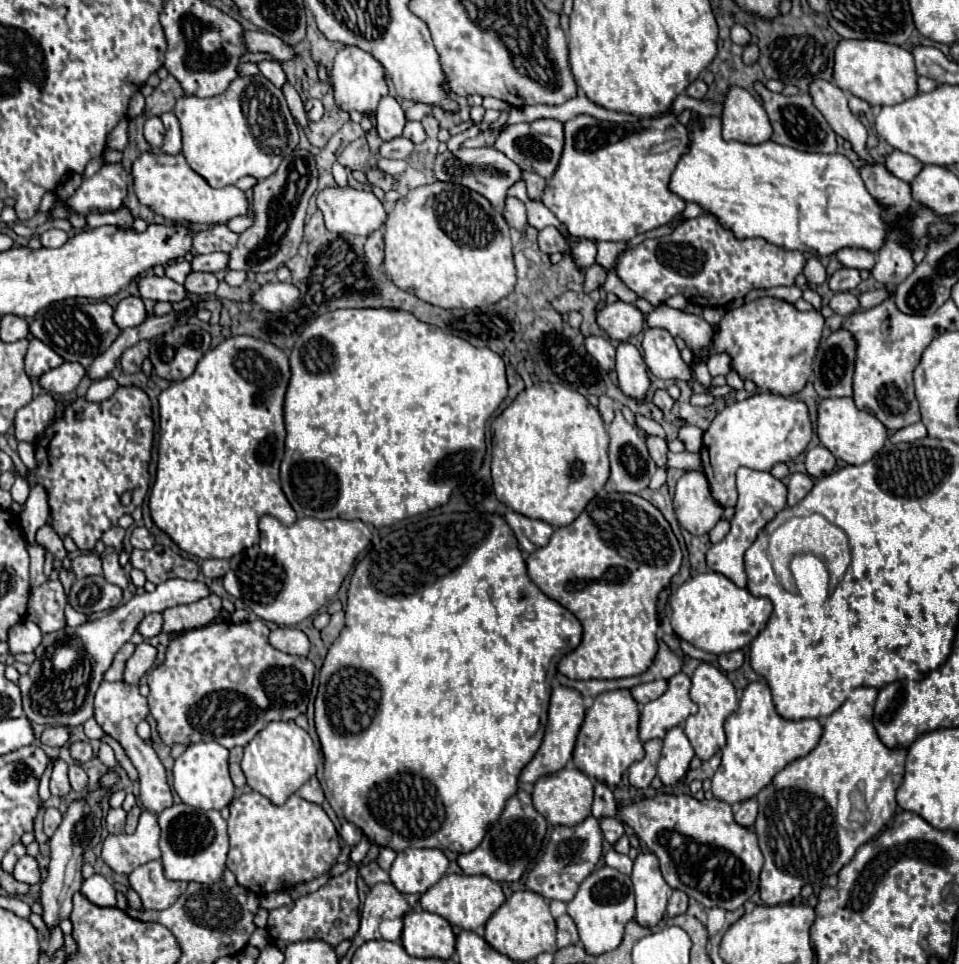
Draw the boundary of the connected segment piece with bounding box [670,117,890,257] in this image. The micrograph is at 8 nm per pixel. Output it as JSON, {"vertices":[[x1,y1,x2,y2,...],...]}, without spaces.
{"vertices":[[704,117,704,127,694,127,690,125,690,151,686,155,686,159,680,159,676,169,674,169,674,175,672,175,672,181,670,181,670,189,680,195,684,201,696,201,700,203,708,213,716,215,718,221,730,229,738,239,750,239,750,237,764,237,766,241,778,245,778,247,784,247,784,249,798,249,800,247,804,251,808,251,810,255,816,255,816,257,826,257,826,255,832,255,844,247,854,247,854,249,866,249,870,253,878,253,888,237,888,231,890,231,890,225,884,221,884,211,886,207,880,205,864,187,864,181,860,179,860,173,858,169,840,153,832,153,832,155,824,155,824,153,802,153,798,149,792,149,792,147,786,147,786,145,778,145,774,141,766,141,766,143,760,143,760,145,744,145,744,143,736,143,736,141,724,141,722,135,720,135,720,129,722,129,722,121,720,117]]}

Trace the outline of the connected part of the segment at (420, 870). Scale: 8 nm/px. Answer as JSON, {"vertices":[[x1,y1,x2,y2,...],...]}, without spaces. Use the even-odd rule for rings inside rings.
{"vertices":[[404,849,390,869,390,881,400,893,426,893,448,869,448,859,440,849]]}

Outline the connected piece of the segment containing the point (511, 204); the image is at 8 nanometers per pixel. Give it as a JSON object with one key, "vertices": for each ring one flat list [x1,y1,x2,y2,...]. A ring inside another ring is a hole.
{"vertices":[[508,197,502,215,510,223,510,227,514,227,516,231,522,231,524,229,524,225,526,225,526,207,524,207,524,203,520,199]]}

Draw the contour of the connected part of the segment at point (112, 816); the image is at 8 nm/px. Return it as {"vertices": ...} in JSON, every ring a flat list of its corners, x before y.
{"vertices":[[110,809,106,815,106,829,108,833,122,833,126,823,126,811,124,809]]}

